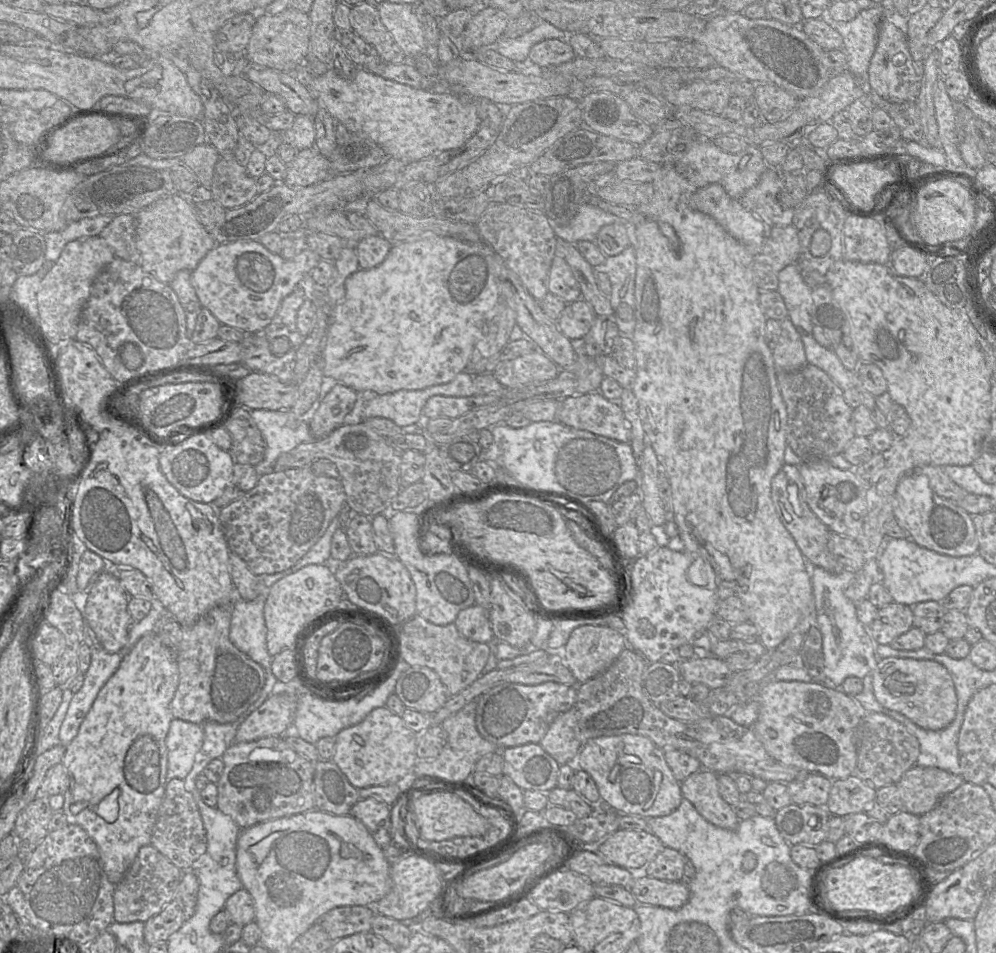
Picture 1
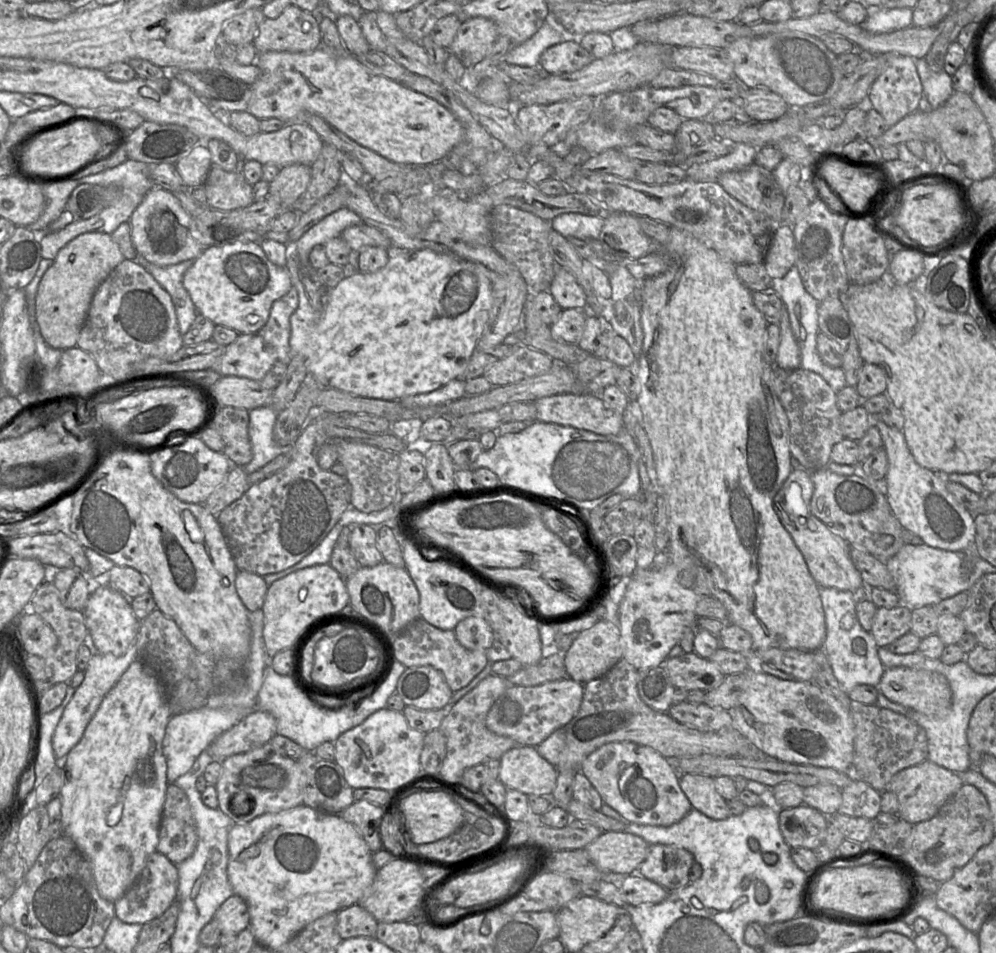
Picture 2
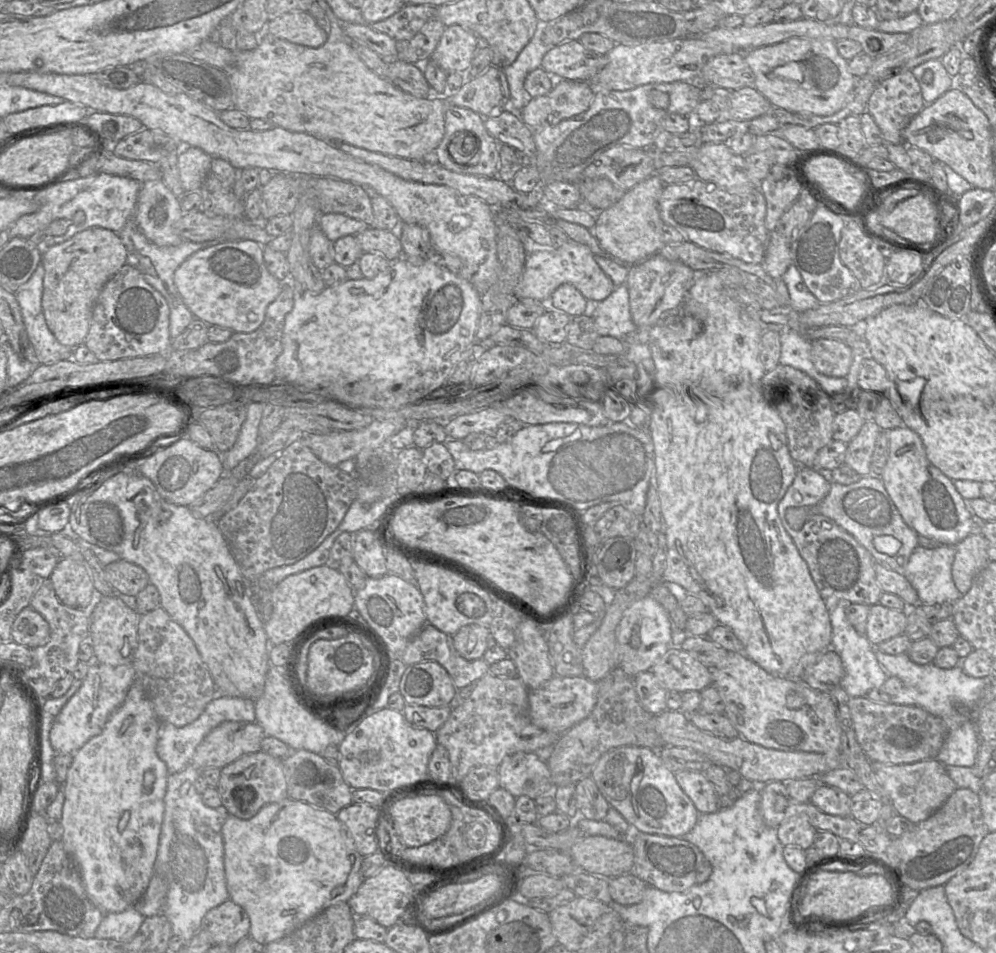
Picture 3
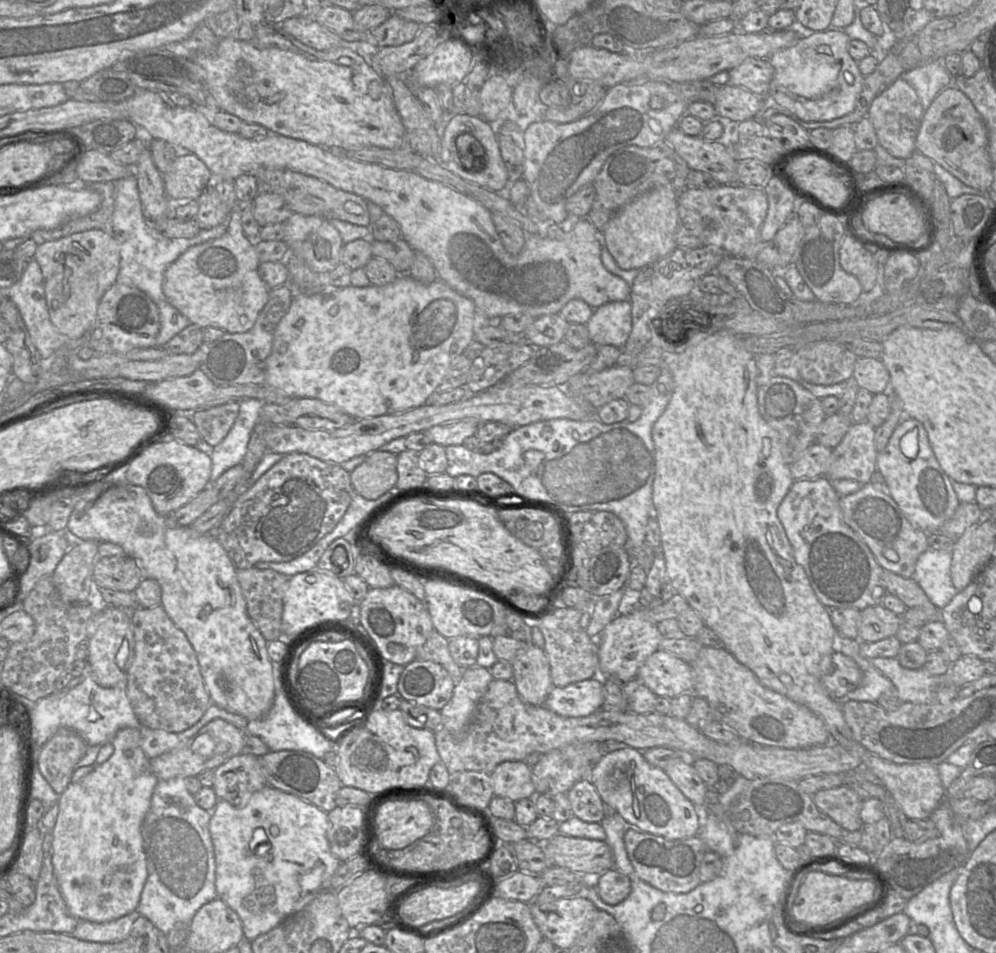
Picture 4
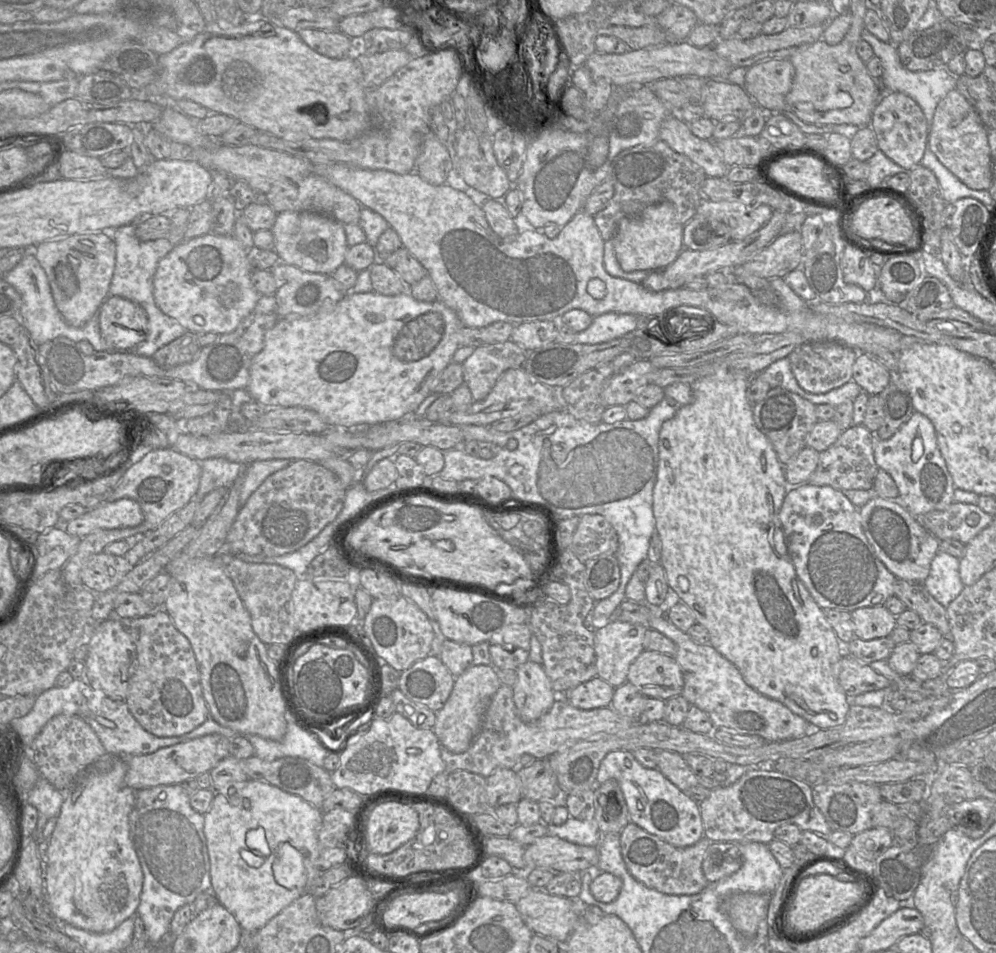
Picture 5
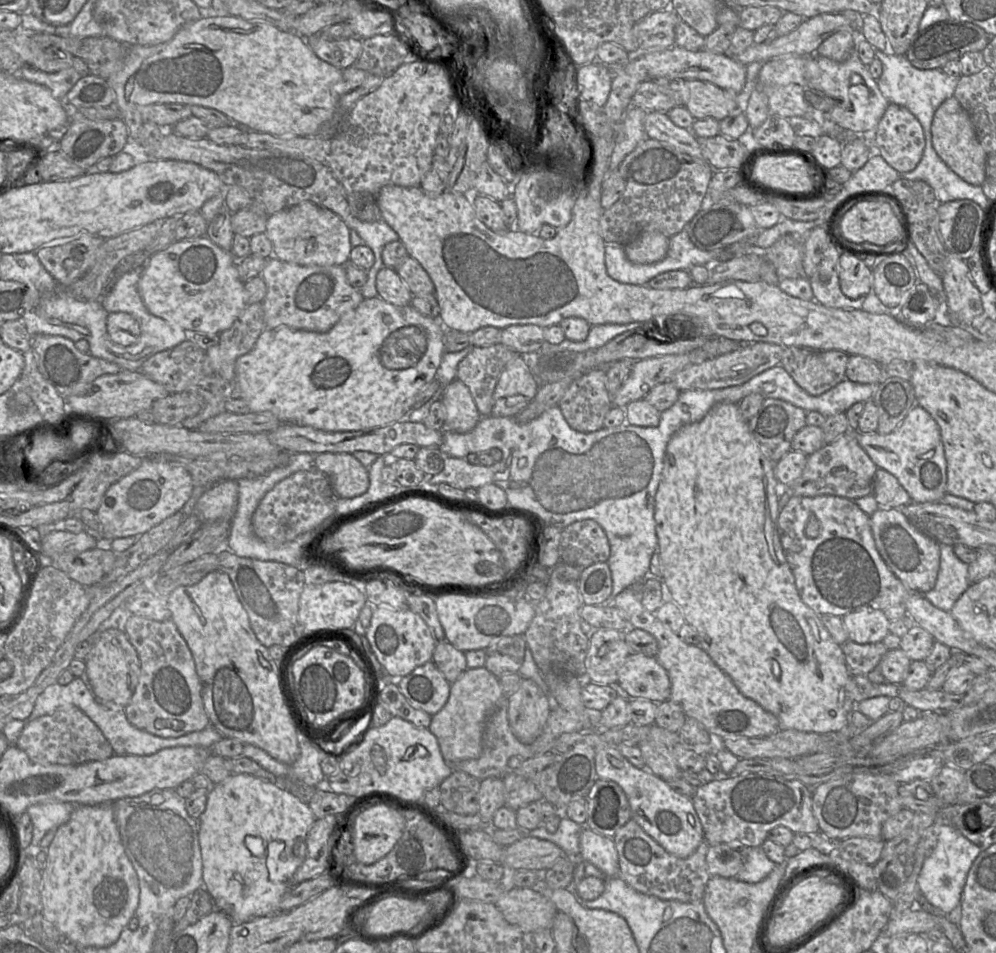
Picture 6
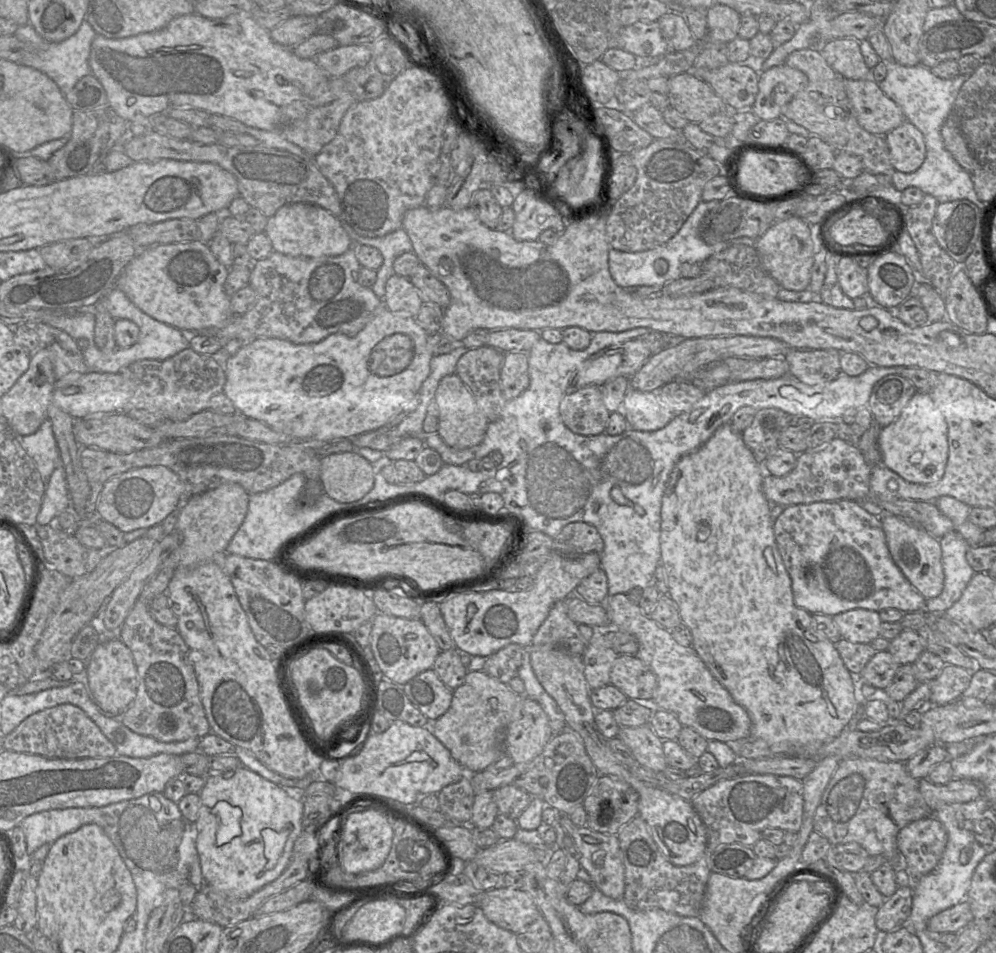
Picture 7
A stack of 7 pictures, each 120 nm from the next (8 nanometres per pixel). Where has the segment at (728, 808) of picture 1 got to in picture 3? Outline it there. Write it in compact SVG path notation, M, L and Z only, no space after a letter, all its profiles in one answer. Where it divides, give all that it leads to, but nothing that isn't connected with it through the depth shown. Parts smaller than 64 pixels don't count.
M679 771L675 773L675 778L700 814L714 813L719 810L719 796L702 772Z

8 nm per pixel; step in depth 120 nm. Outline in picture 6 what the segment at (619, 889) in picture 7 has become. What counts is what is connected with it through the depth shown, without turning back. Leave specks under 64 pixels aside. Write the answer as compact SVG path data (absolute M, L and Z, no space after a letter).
M583 827L579 842L581 860L595 865L610 877L619 876L619 857L613 838Z

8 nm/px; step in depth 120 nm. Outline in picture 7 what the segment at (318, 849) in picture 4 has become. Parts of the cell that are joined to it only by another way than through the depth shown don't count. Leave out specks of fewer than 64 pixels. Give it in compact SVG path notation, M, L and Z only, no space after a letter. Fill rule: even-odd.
M240 765L232 770L209 773L205 778L205 784L199 796L201 806L196 821L196 850L201 864L204 883L211 885L219 893L228 898L241 899L251 896L256 891L276 880L284 872L289 864L294 843L303 830L303 801L300 794L288 795L282 787ZM219 801L226 801L242 811L240 819L241 835L234 837L230 842L222 846L217 846L216 844L219 820L211 811Z

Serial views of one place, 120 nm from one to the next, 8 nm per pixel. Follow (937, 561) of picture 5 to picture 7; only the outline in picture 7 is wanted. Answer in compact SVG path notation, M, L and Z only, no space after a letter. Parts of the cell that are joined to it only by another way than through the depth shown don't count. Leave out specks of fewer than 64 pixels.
M956 531L949 532L939 539L942 553L944 585L941 594L926 599L928 614L943 614L958 601L975 574L966 560L969 544Z

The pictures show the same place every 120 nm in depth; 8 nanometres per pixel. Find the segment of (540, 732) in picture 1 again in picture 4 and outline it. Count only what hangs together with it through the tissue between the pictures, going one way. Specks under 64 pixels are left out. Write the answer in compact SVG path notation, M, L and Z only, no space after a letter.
M599 675L565 687L553 686L544 706L560 716L586 717L601 709L603 702L603 676Z

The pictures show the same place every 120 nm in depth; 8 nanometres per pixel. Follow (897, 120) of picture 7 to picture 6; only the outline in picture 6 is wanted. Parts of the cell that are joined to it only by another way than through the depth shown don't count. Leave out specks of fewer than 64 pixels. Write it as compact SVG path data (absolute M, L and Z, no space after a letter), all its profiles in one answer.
M857 45L844 62L836 62L818 54L812 55L806 64L806 80L812 89L822 91L836 100L836 105L825 114L825 118L836 123L845 133L870 136L890 103L881 93L877 80L872 78L868 66L861 62Z

